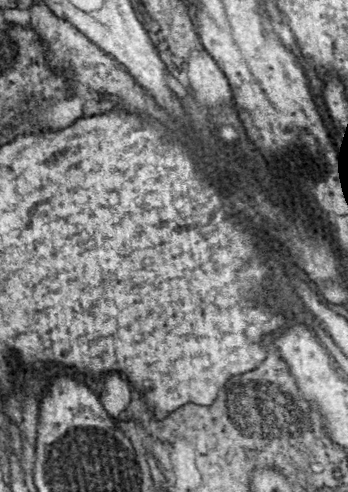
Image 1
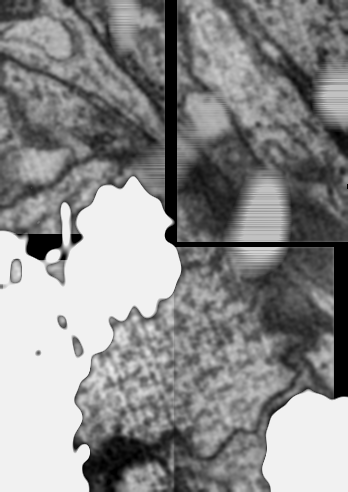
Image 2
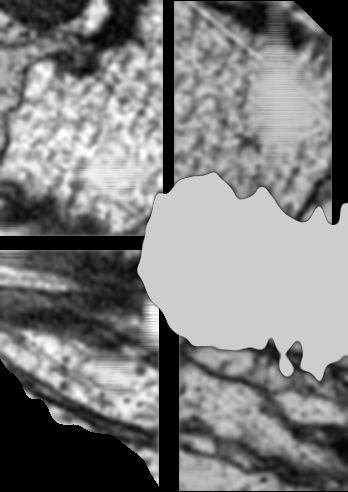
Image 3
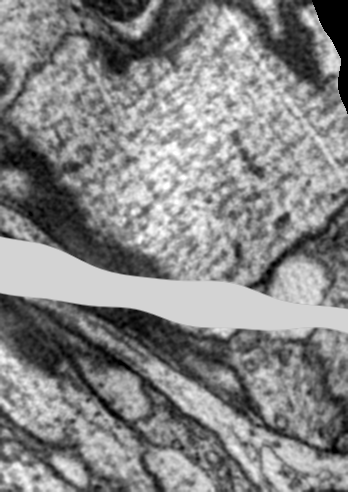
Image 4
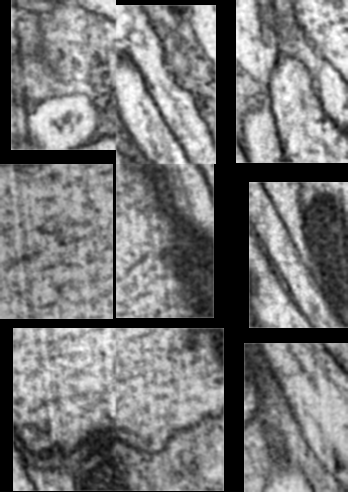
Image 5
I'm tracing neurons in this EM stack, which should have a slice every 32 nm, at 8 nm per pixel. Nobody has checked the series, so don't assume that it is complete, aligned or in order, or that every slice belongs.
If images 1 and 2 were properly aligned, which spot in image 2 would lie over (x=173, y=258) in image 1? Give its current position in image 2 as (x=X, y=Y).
(x=189, y=295)

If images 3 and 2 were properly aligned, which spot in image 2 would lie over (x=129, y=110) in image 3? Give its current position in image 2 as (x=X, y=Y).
(x=161, y=384)

